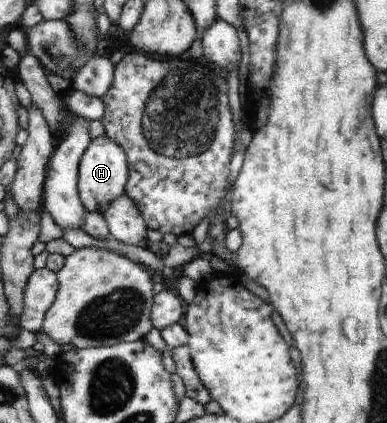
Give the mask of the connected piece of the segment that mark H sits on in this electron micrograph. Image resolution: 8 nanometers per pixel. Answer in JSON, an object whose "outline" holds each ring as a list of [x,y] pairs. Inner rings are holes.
{"outline":[[[107,136],[92,139],[85,153],[81,156],[78,173],[79,197],[87,211],[101,214],[113,200],[125,195],[128,177],[131,174],[127,154],[120,145],[117,145],[117,142]]]}

